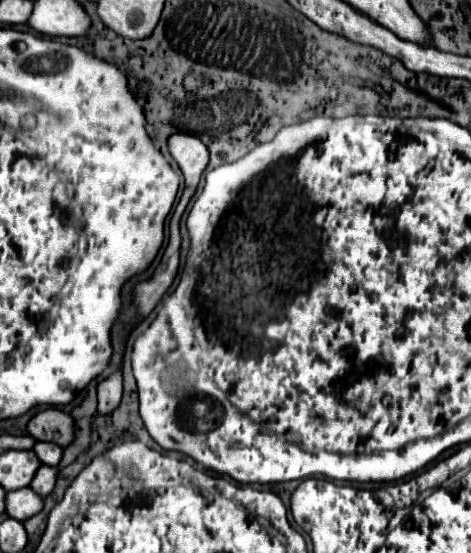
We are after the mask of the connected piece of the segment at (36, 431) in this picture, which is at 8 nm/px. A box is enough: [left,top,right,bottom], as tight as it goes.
[26,408,74,448]

